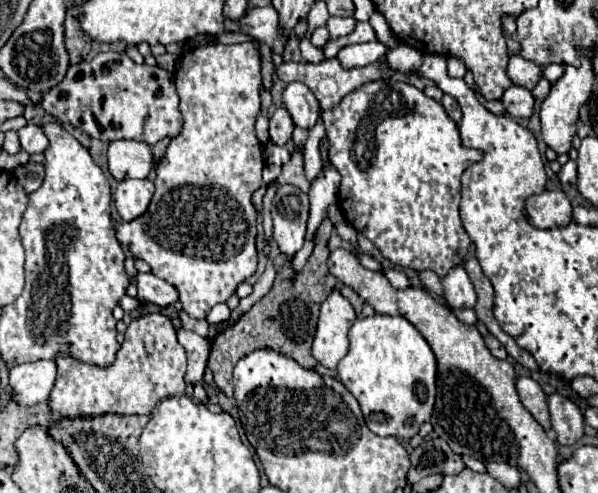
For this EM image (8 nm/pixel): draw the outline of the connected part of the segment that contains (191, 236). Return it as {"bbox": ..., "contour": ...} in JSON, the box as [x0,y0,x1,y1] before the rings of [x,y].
{"bbox":[117,42,263,320],"contour":[[[253,42],[231,44],[231,46],[227,46],[227,44],[197,46],[197,48],[193,48],[193,50],[183,54],[181,66],[175,72],[175,86],[177,86],[177,92],[179,92],[179,98],[181,98],[179,108],[181,108],[181,114],[183,114],[183,132],[169,142],[165,158],[157,166],[155,194],[153,194],[149,210],[143,216],[135,218],[133,222],[123,222],[121,226],[117,226],[117,240],[121,244],[127,244],[135,258],[145,260],[151,266],[151,272],[157,278],[163,278],[165,282],[175,286],[175,290],[179,292],[179,300],[183,304],[183,310],[191,318],[199,318],[201,320],[201,318],[207,316],[207,312],[215,304],[227,302],[227,298],[231,294],[235,294],[237,286],[241,282],[245,282],[251,274],[255,274],[255,270],[257,270],[257,244],[255,244],[255,238],[257,238],[257,220],[255,220],[257,212],[255,212],[255,206],[251,202],[251,196],[263,184],[263,180],[261,180],[263,148],[261,148],[261,144],[259,144],[259,140],[255,136],[255,118],[257,118],[257,112],[259,112],[259,106],[261,106],[261,96],[259,96],[259,92],[261,92],[261,58],[259,58],[259,50],[255,48]]]}

